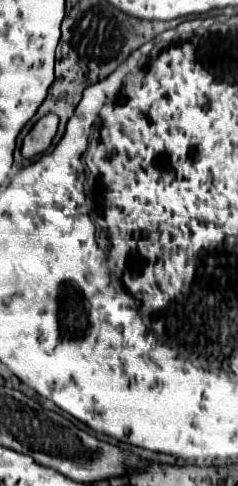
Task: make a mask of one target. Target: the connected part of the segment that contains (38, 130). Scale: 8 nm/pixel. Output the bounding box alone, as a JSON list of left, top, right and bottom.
[21,113,59,159]

